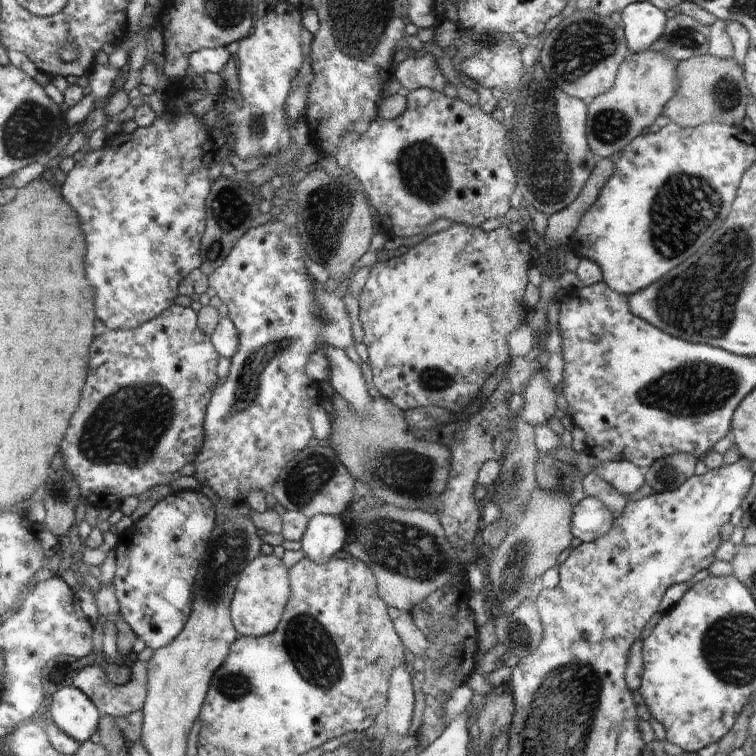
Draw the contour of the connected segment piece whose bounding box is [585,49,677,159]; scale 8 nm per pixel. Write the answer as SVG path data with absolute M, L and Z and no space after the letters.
M649 49L628 54L619 68L618 79L611 91L587 101L588 120L585 132L591 152L600 156L600 159L610 159L614 152L624 150L641 132L650 128L672 96L675 96L675 66L676 62Z

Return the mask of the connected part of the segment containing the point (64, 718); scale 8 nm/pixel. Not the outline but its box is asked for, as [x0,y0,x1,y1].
[51,688,102,745]

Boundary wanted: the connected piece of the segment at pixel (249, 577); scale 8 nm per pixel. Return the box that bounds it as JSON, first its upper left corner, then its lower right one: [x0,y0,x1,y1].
[230,553,291,637]

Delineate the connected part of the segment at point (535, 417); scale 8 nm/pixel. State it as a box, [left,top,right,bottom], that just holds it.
[522,368,556,426]

